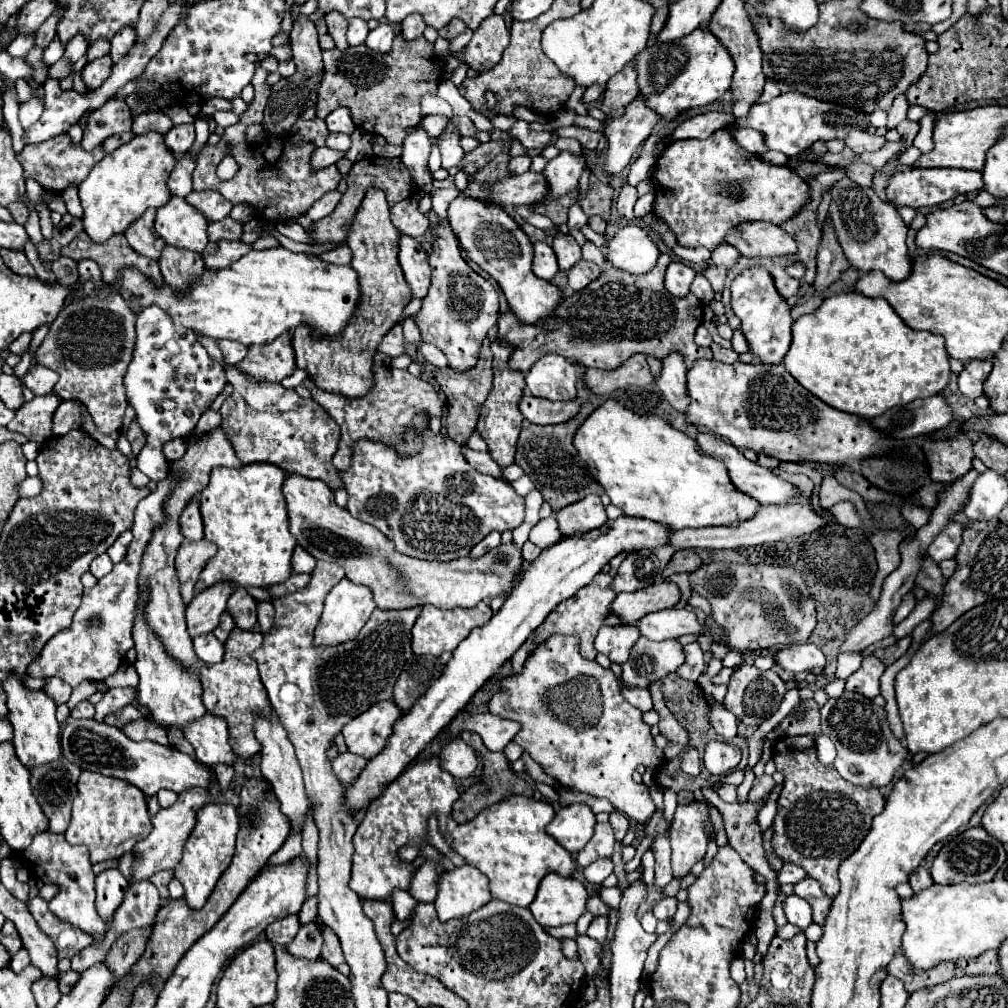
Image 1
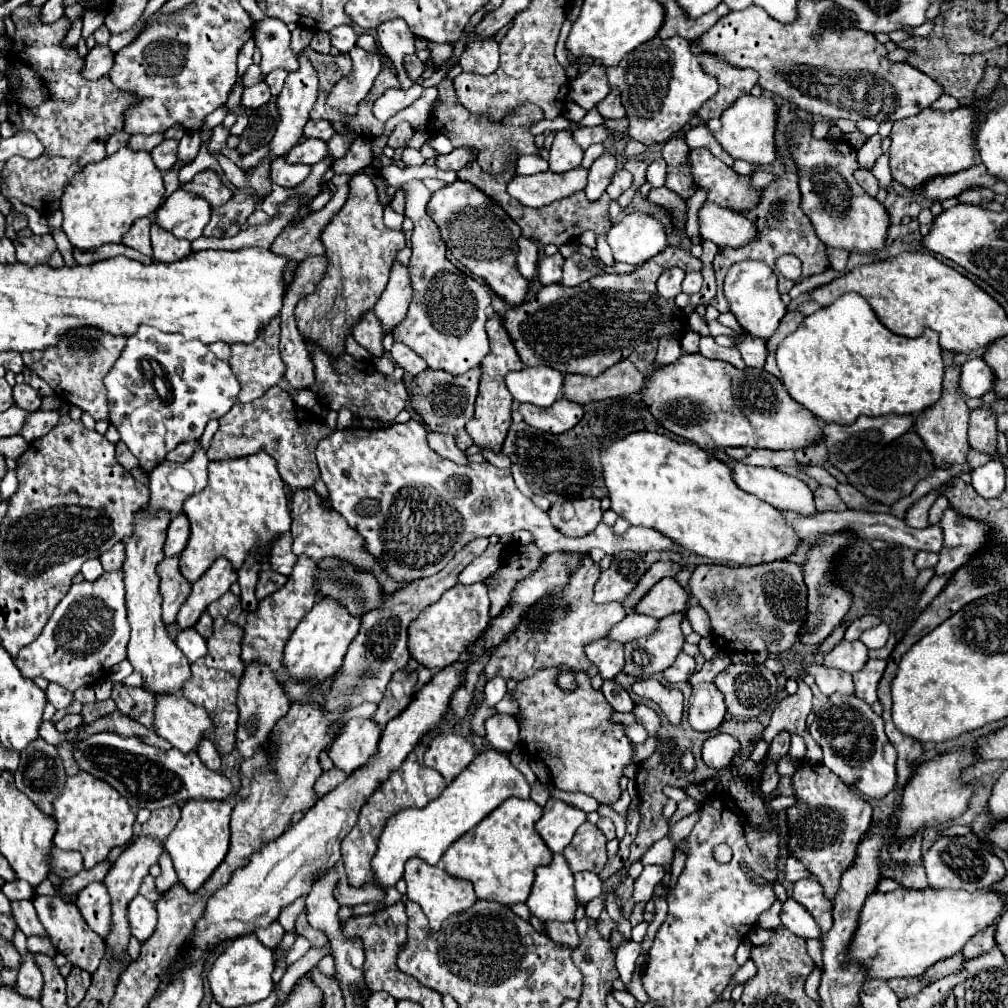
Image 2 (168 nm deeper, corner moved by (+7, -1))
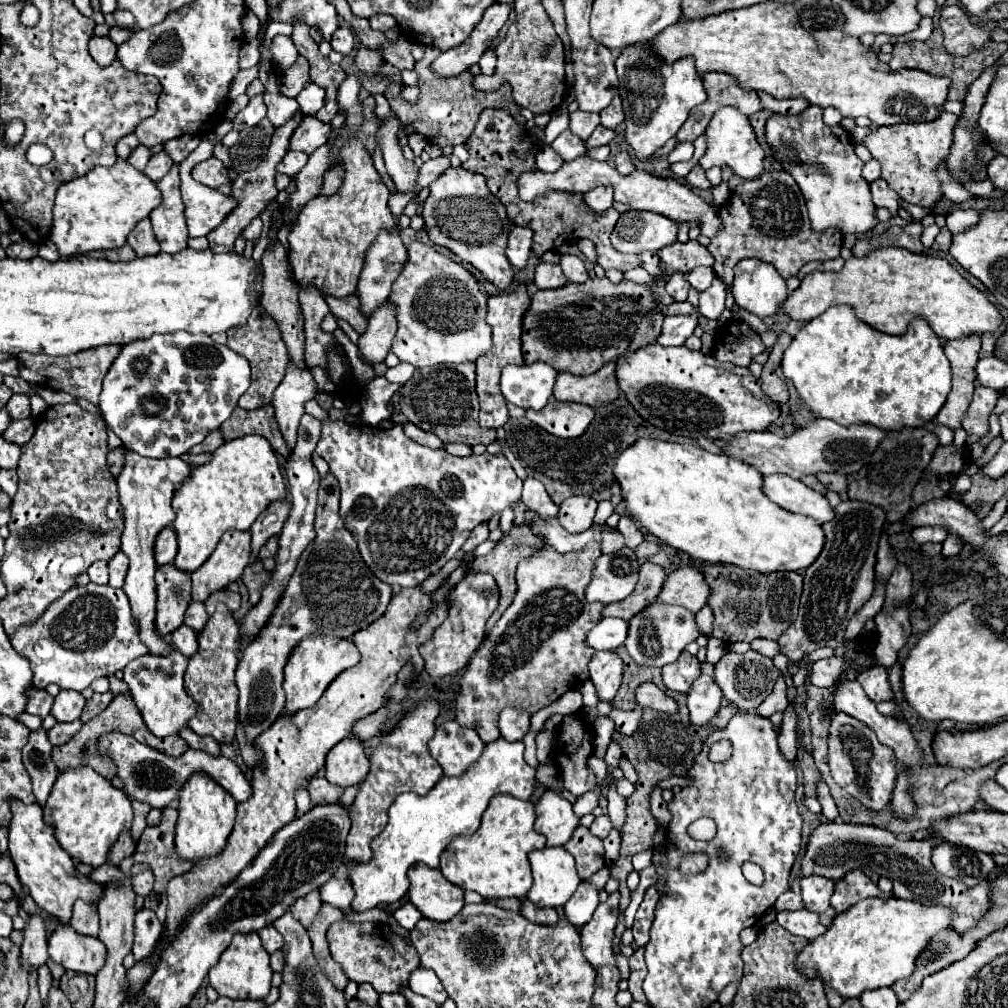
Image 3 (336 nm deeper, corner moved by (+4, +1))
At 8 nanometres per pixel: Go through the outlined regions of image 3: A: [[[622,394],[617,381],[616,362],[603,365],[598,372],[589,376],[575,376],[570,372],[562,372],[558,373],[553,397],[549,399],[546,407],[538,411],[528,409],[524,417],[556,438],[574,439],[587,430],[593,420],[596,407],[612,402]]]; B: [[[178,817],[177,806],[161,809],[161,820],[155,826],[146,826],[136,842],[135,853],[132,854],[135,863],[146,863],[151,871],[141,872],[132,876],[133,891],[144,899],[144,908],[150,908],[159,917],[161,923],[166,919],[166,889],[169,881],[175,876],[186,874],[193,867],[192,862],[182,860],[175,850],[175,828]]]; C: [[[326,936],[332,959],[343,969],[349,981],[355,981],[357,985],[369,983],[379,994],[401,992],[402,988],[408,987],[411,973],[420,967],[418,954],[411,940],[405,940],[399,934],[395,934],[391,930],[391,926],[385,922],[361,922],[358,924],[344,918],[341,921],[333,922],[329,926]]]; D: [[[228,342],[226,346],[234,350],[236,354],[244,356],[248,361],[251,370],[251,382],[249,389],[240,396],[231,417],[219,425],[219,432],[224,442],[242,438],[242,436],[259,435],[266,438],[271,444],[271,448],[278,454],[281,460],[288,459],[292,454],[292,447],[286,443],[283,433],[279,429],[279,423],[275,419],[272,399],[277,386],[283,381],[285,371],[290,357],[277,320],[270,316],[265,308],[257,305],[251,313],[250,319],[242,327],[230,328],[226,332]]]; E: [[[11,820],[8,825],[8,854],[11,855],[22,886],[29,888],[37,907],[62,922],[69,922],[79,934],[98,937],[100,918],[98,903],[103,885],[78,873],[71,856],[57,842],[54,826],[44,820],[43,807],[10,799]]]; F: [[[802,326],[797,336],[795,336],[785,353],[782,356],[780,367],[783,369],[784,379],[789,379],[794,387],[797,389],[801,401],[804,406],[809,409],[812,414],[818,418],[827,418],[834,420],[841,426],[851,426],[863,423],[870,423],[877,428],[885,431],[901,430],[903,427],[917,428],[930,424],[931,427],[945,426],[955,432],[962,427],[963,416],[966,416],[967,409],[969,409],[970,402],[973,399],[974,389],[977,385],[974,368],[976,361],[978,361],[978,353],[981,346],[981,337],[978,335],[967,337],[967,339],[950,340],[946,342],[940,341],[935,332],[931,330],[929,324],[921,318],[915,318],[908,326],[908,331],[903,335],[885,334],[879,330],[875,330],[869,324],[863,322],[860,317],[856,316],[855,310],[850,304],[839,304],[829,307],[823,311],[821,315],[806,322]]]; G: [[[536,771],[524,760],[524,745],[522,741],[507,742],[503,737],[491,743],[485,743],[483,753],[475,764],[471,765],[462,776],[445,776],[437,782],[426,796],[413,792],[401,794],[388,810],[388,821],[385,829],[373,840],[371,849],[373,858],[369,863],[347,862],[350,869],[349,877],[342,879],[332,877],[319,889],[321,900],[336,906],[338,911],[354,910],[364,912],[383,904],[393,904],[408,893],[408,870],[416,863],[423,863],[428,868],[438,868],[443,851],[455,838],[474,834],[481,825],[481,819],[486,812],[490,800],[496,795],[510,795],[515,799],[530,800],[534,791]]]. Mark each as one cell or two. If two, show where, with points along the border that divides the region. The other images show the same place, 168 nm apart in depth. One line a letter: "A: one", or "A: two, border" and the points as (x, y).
A: two, border (553, 397), (561, 401), (585, 403), (593, 409)
B: two, border (152, 870), (154, 883), (151, 891), (143, 898)
C: one
D: two, border (271, 403), (266, 403), (252, 409), (245, 409), (238, 404)
E: two, border (96, 902), (94, 900), (78, 898), (72, 905), (69, 922)
F: two, border (943, 342), (943, 352), (951, 368), (951, 387), (942, 406), (930, 423)
G: two, border (349, 876), (350, 883), (354, 889), (354, 896), (350, 904), (351, 908)

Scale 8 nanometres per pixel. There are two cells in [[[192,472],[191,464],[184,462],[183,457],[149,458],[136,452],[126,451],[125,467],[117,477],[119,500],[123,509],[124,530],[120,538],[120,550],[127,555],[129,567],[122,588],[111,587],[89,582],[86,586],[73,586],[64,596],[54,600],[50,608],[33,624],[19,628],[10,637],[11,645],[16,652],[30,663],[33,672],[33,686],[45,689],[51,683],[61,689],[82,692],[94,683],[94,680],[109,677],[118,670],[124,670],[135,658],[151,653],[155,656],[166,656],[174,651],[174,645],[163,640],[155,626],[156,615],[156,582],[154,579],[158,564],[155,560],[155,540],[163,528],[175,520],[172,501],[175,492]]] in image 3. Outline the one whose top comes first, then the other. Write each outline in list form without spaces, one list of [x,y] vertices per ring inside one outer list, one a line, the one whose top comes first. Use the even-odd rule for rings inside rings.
[[[126,451],[125,467],[117,477],[119,500],[125,522],[120,538],[120,550],[130,560],[122,590],[129,599],[132,619],[135,619],[139,631],[138,636],[148,653],[155,656],[166,656],[174,651],[174,645],[165,642],[155,626],[157,595],[154,575],[158,567],[155,560],[155,540],[163,528],[175,520],[172,501],[176,490],[182,486],[191,472],[191,464],[184,462],[183,457],[158,459]]]
[[[89,582],[86,586],[76,585],[67,590],[64,596],[54,600],[37,622],[19,628],[18,632],[10,637],[10,641],[15,651],[30,663],[34,688],[45,689],[48,684],[55,683],[61,689],[80,693],[94,683],[94,680],[124,670],[135,658],[147,654],[148,650],[138,635],[129,599],[122,588],[111,587],[108,583],[100,585]]]

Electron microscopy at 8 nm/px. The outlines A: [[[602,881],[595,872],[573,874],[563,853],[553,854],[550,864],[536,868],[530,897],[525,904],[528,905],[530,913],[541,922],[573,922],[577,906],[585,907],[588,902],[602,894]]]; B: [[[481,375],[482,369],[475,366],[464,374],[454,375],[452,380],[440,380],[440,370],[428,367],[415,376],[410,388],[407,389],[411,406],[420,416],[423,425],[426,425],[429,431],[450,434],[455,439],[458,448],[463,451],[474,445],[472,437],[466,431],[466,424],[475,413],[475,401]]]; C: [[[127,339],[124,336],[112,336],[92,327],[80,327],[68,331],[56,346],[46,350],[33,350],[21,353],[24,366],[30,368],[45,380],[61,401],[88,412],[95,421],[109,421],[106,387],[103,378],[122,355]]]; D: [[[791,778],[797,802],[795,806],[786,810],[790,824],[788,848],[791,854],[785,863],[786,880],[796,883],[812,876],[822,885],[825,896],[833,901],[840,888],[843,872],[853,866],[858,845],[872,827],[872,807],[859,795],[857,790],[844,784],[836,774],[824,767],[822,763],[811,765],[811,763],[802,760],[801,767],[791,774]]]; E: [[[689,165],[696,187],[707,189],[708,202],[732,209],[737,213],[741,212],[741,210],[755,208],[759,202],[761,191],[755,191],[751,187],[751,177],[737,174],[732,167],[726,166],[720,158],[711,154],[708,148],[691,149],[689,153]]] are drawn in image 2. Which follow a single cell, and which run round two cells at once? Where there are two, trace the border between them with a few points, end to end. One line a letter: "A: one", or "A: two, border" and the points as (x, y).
A: two, border (573, 874), (574, 900), (577, 905)
B: one
C: one
D: two, border (791, 855), (793, 854), (812, 875)
E: one

